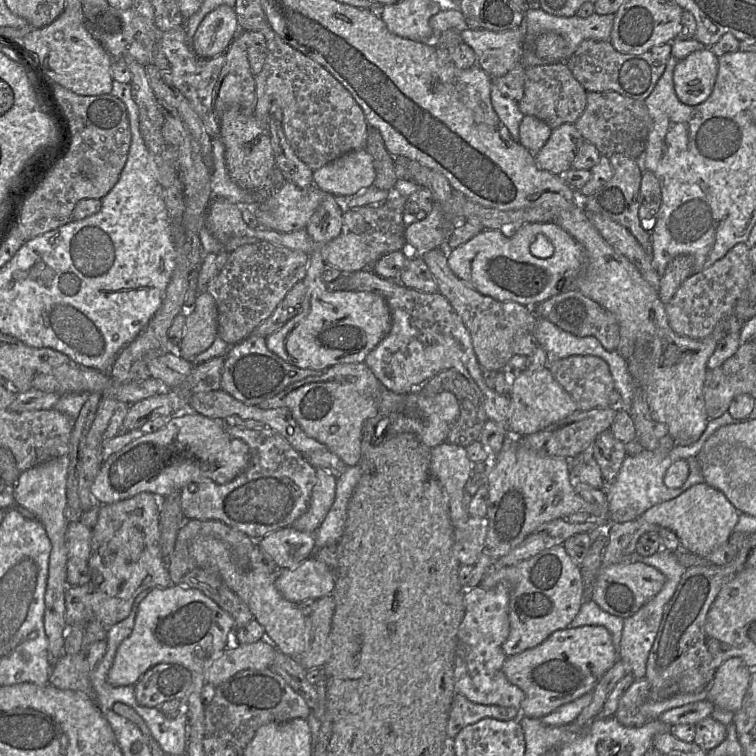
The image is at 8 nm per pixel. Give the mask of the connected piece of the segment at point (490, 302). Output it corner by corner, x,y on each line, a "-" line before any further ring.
438,248
414,254
424,260
436,280
437,292
449,301
467,327
479,364
484,370
506,369
514,355
512,350
514,339
518,335
532,334
537,324
533,307
526,307
516,302
501,302
480,294
452,272
448,265
447,252
445,248

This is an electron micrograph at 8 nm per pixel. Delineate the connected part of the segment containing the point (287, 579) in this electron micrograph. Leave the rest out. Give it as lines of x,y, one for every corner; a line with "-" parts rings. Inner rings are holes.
315,557
307,558
297,567
279,571
275,587
286,600
295,604
306,599
317,600
334,591
333,570

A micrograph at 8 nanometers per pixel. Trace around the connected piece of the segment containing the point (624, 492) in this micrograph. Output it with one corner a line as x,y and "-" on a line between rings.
726,412
718,418
709,419
705,431
700,438
690,445
675,445
669,452
660,453
643,450
636,455
627,455
623,460
621,468
615,480
611,483
604,482
603,492
606,494
607,507
613,523
620,523
633,520
642,515
646,510
655,504
671,500
685,490
683,487
669,488
664,483
664,475
671,464
677,460
689,461
690,456
694,456
696,468
700,468
697,455
706,440
720,427
738,422

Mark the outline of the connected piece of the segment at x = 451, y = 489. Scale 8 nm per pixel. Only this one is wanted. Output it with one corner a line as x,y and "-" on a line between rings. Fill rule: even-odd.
448,441
437,445
431,449
430,471
448,496
453,526
461,525
470,517
464,505
465,486
472,473
466,448

